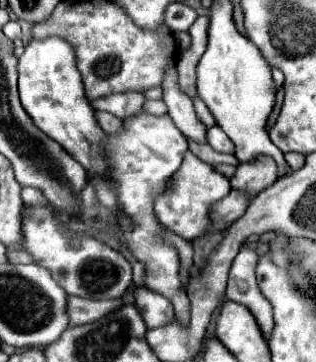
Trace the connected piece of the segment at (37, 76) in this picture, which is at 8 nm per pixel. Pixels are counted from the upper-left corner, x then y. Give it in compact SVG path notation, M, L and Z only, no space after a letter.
M61 38L31 40L19 58L19 98L25 112L31 116L35 126L43 130L49 138L59 142L93 178L97 196L107 208L117 208L115 192L105 178L107 160L103 156L105 132L99 128L93 108L81 88L81 74L75 68L73 48Z

